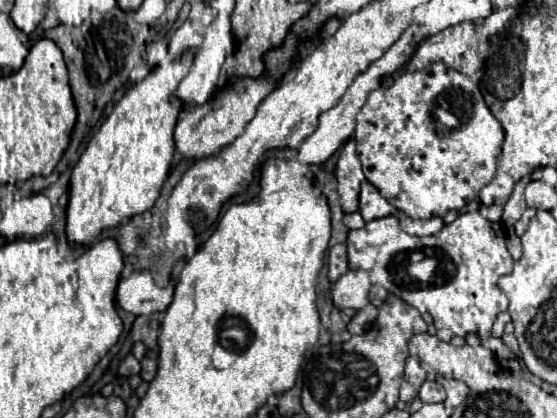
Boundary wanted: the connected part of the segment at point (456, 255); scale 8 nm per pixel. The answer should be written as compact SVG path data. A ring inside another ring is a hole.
M480 211L462 213L454 223L444 225L444 229L432 237L412 237L404 233L398 227L396 215L368 221L366 227L350 231L348 257L350 269L368 271L376 285L382 285L420 313L428 311L438 329L436 337L442 341L450 341L454 335L466 337L468 333L488 339L496 315L508 307L508 299L498 287L498 277L514 269L514 259L506 249L506 231L490 223ZM436 251L438 267L428 283L420 283L408 273L408 267L428 255L436 255Z

